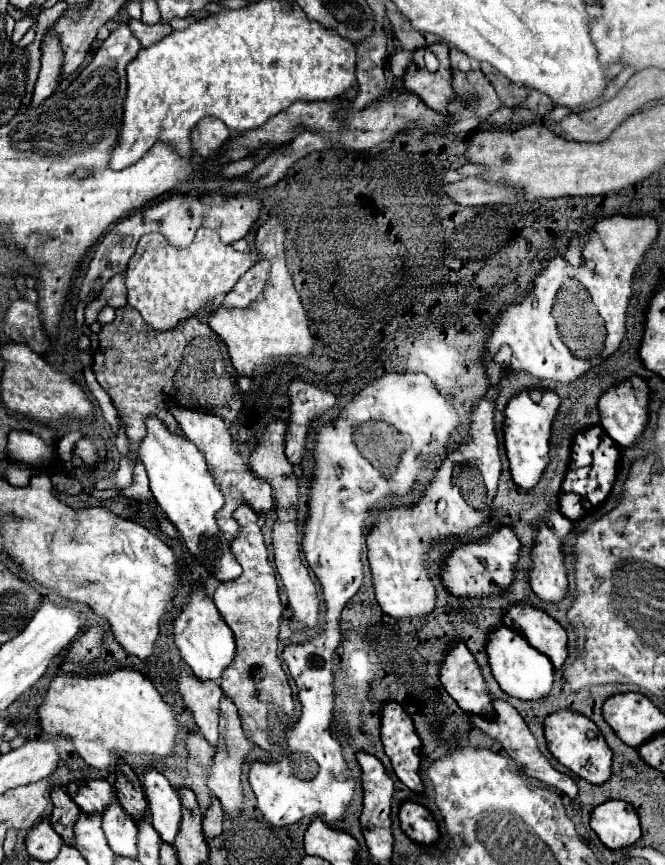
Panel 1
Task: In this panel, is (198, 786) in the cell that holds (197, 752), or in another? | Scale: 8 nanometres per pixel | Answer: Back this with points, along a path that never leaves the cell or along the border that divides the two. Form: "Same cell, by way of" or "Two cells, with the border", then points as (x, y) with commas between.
Same cell, by way of (192, 767)

